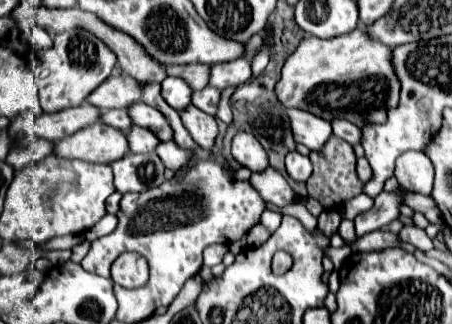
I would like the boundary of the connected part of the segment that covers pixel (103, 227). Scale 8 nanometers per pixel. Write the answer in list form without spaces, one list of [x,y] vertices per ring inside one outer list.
[[[105,214],[99,222],[97,222],[97,226],[93,226],[87,234],[85,234],[85,238],[91,242],[91,240],[97,240],[97,238],[101,238],[101,236],[107,236],[107,234],[111,234],[113,230],[115,230],[115,226],[117,226],[117,216],[115,214]]]

